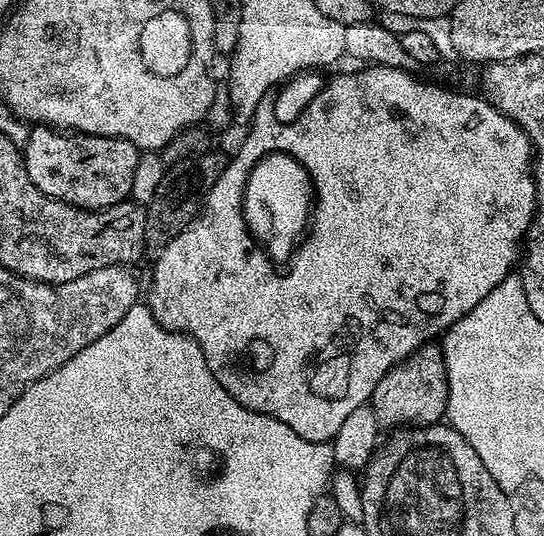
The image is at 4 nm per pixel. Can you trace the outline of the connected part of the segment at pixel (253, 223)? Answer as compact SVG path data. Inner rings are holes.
M271 147L271 151L263 151L263 155L255 155L255 167L251 167L251 175L247 175L244 183L235 183L235 187L243 187L243 197L239 198L239 207L243 207L243 227L263 243L263 251L283 251L279 243L295 243L299 239L299 247L307 243L307 235L311 235L311 223L315 223L315 211L319 211L319 183L315 183L315 175L311 175L311 167L299 159L299 155L291 155L291 151L283 151L283 147Z

